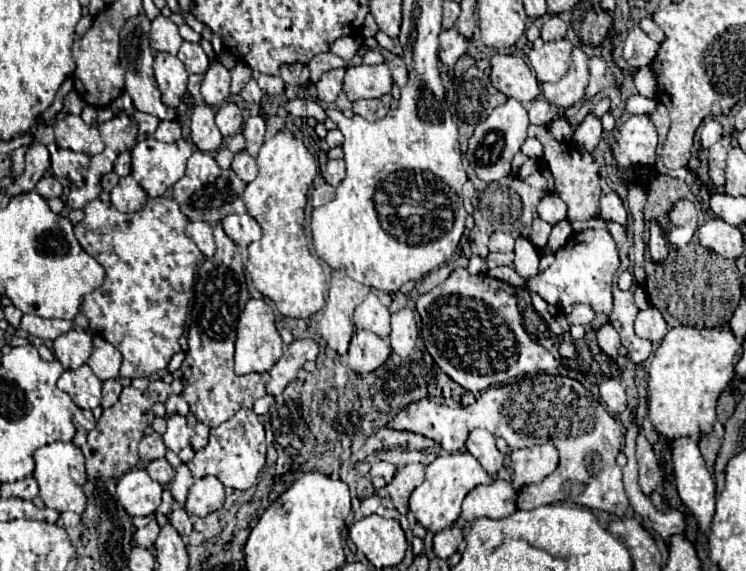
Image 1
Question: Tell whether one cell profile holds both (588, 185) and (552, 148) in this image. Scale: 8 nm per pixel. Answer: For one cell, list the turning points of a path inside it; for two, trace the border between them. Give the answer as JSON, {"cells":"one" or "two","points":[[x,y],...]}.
{"cells":"one","points":[[567,170]]}

